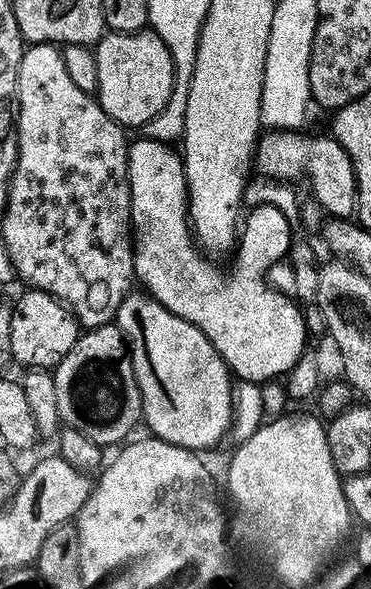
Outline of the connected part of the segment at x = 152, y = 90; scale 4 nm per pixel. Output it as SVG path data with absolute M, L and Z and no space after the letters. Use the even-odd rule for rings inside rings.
M150 29L129 32L127 34L107 33L93 48L97 61L97 102L111 120L124 129L141 129L161 109L165 109L165 101L169 101L169 93L173 93L175 70L169 49L165 49L165 41L157 37Z

